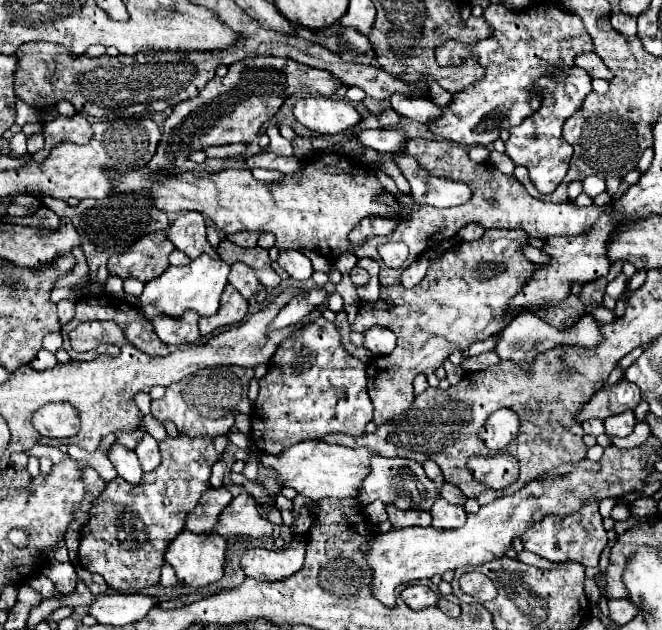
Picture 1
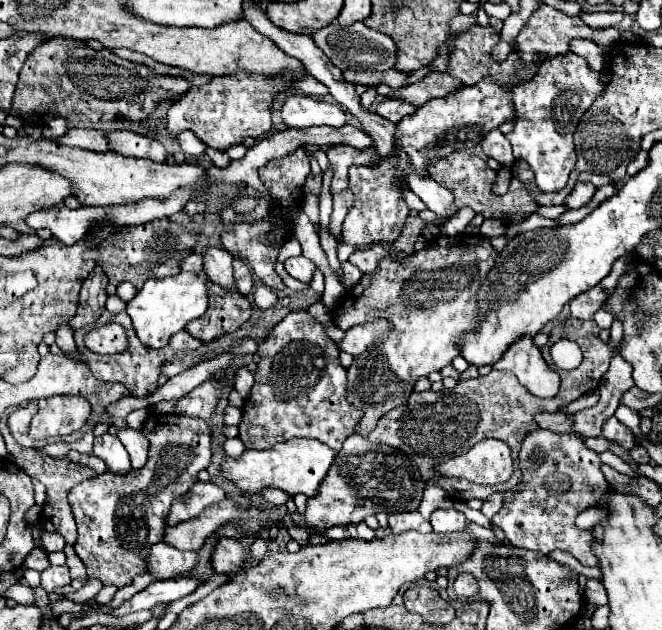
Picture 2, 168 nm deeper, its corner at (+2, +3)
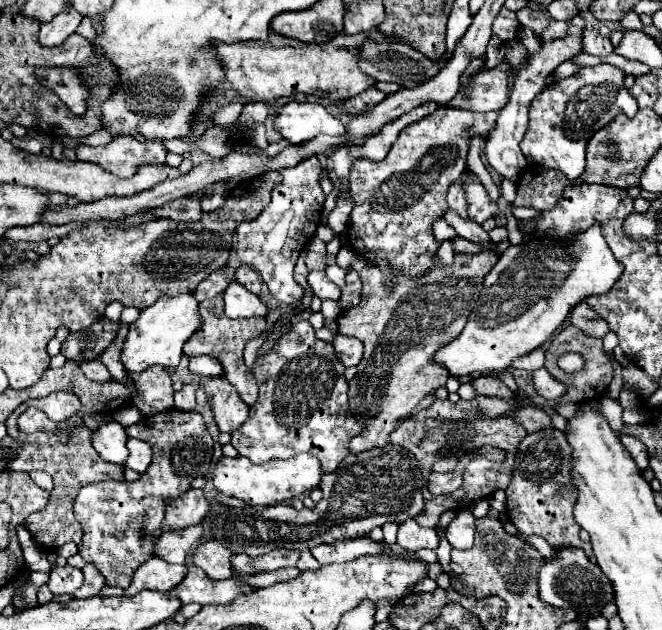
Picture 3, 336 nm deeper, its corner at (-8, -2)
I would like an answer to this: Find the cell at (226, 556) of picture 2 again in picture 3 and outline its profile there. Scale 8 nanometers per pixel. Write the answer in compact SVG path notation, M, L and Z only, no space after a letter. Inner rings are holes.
M206 541L196 547L196 553L192 553L194 565L200 567L210 579L226 579L234 575L230 557L230 549L218 541Z

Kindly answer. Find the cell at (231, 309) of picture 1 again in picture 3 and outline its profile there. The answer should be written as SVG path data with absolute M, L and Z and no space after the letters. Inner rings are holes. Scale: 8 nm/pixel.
M220 295L206 299L200 303L200 329L184 343L184 355L186 357L198 357L198 355L212 355L216 357L222 367L224 367L224 377L236 387L236 391L240 393L242 401L246 401L248 405L252 405L258 397L258 385L254 375L250 373L250 369L244 365L244 357L242 357L242 349L244 345L252 339L258 337L266 327L266 319L264 317L252 317L252 319L228 319L224 315L224 301Z

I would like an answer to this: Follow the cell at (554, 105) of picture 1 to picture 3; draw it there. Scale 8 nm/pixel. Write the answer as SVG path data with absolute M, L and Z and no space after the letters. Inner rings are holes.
M596 65L584 67L584 71L578 75L548 85L530 105L528 131L520 143L522 153L532 157L538 165L562 171L574 183L586 167L584 151L592 135L606 127L618 113L624 113L632 119L638 109L636 99L624 85L624 77L626 73L618 67Z

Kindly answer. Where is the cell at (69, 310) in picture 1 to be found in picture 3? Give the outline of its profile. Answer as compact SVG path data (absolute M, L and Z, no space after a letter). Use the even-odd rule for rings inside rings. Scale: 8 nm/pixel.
M84 361L80 363L80 369L84 371L84 375L92 381L112 381L106 365L102 365L102 361Z

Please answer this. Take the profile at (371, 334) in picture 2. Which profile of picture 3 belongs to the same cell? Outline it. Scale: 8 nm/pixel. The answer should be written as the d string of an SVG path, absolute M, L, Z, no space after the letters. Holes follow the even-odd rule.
M336 335L332 339L332 345L336 349L336 355L340 357L340 361L344 363L344 367L352 367L352 365L358 365L360 359L362 359L362 351L364 351L364 345L362 341L354 339L354 337L344 337L344 335Z

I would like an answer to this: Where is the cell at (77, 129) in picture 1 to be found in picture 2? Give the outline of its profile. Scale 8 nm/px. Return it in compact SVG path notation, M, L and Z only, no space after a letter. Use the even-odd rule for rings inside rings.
M70 128L64 136L56 138L56 142L66 144L66 146L84 148L84 150L96 150L96 152L110 150L104 132L94 130L94 128Z

